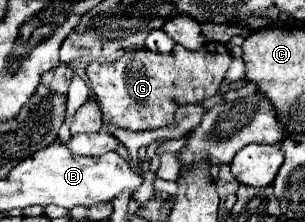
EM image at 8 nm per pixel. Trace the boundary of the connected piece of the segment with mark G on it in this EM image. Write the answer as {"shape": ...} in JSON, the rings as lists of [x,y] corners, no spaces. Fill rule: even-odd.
{"shape":[[[175,44],[169,54],[159,54],[143,48],[137,50],[137,58],[125,54],[109,64],[91,62],[87,66],[87,76],[89,86],[101,104],[103,116],[111,122],[111,126],[143,132],[175,126],[175,110],[179,104],[197,104],[217,94],[229,64],[231,54],[223,44],[215,44],[215,52],[209,52],[205,48],[191,52],[180,44]]]}

